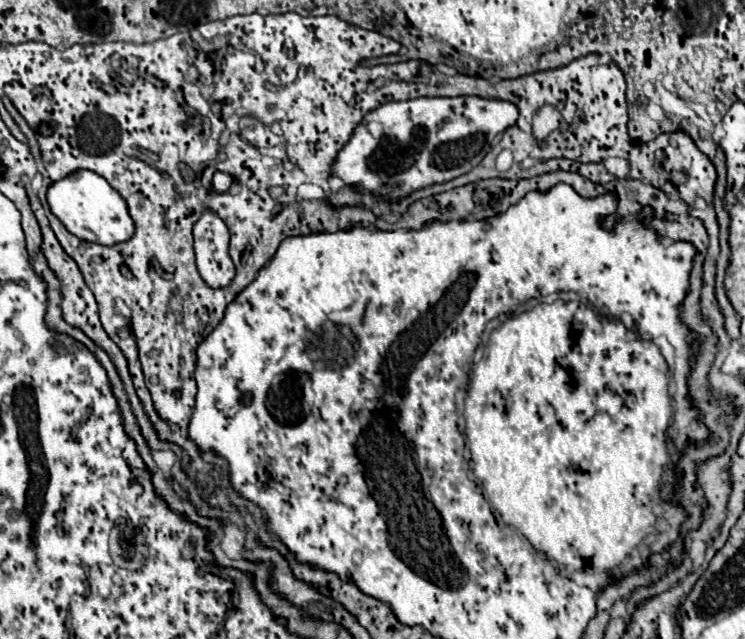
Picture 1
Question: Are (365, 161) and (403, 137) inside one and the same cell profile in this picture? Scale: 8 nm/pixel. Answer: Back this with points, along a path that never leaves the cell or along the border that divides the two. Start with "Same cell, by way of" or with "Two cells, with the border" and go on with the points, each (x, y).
Same cell, by way of (392, 148)

